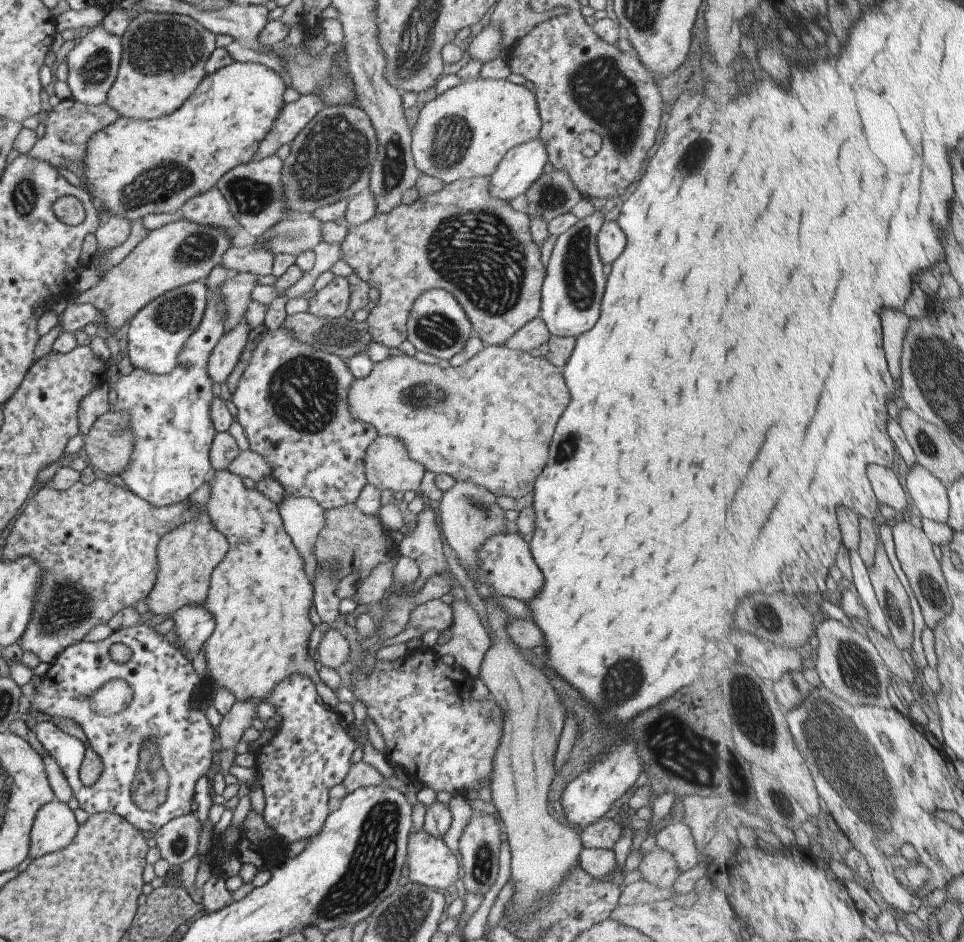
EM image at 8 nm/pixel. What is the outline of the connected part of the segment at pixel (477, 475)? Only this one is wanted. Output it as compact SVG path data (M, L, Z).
M497 345L483 346L478 354L475 354L463 365L459 367L449 365L445 369L441 369L435 364L424 365L423 362L417 362L415 358L403 354L401 356L391 356L387 360L375 363L374 368L366 378L354 378L353 383L348 387L346 400L351 417L370 425L377 435L386 435L398 439L406 449L408 458L421 464L424 471L432 472L434 475L447 474L450 478L453 478L454 482L472 483L485 488L495 497L517 498L532 492L533 480L536 480L537 474L543 470L545 460L547 460L547 446L549 446L549 440L551 440L551 434L553 434L553 426L555 426L559 414L565 410L565 406L569 402L569 392L567 392L561 376L561 370L552 366L544 358L533 358L526 351L508 350L506 347Z

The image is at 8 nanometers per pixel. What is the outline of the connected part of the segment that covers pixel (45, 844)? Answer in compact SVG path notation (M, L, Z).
M56 798L47 802L35 814L29 832L27 857L38 859L45 854L65 849L75 836L77 828L73 811L67 803Z

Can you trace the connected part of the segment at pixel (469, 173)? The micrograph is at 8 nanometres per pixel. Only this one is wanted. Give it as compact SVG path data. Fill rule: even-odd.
M481 76L453 86L440 96L429 97L413 121L410 132L410 152L417 171L439 178L445 184L491 175L507 150L539 135L541 124L536 103L534 92L522 85Z

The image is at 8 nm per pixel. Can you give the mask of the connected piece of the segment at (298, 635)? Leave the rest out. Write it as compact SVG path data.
M225 469L211 472L207 482L210 486L210 498L204 510L212 525L226 537L228 550L212 571L203 602L214 619L213 633L204 643L205 677L213 681L215 686L220 685L229 690L236 701L253 701L257 707L277 682L296 673L306 675L315 684L316 694L320 696L322 705L334 710L338 704L336 695L320 681L313 662L307 656L307 641L312 632L309 608L314 586L311 586L307 574L303 572L303 558L283 530L276 504L255 487L252 490L245 488L241 479Z

